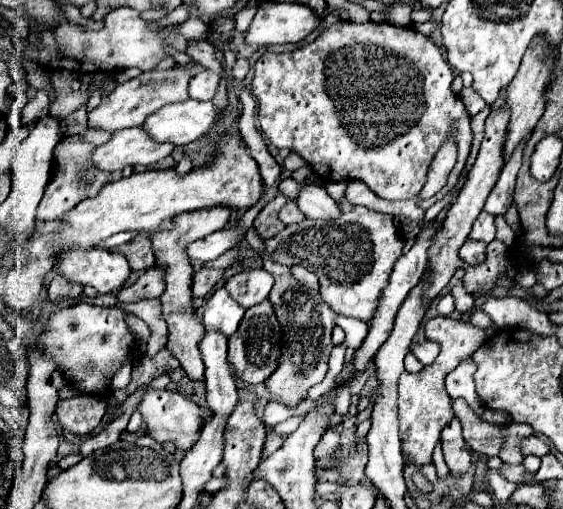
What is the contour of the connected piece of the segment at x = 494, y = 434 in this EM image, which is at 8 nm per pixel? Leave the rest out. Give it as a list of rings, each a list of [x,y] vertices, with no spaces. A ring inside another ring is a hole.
[[[463,398],[453,400],[453,410],[455,416],[461,420],[463,438],[467,440],[467,444],[475,452],[481,452],[485,456],[497,456],[503,441],[499,427],[477,418],[463,402]]]

